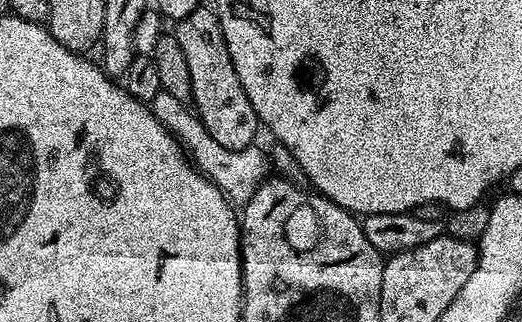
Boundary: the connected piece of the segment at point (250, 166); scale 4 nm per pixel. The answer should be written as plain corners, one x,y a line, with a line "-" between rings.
164,90
159,91
152,98
150,106
154,117
158,117
161,125
180,142
180,146
188,152
188,158
196,164
198,170
211,183
218,185
218,189
226,196
229,203
243,205
260,188
260,184
264,182
269,171
268,159
259,151
259,146
253,145
246,149
225,149
223,145
218,145
218,141
214,141
210,133
206,133
206,125
202,125
195,110
187,102
172,97

